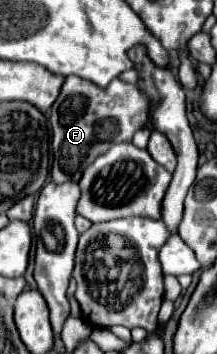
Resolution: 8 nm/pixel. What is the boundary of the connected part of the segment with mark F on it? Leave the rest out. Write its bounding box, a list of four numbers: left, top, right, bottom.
[49,75,149,183]

